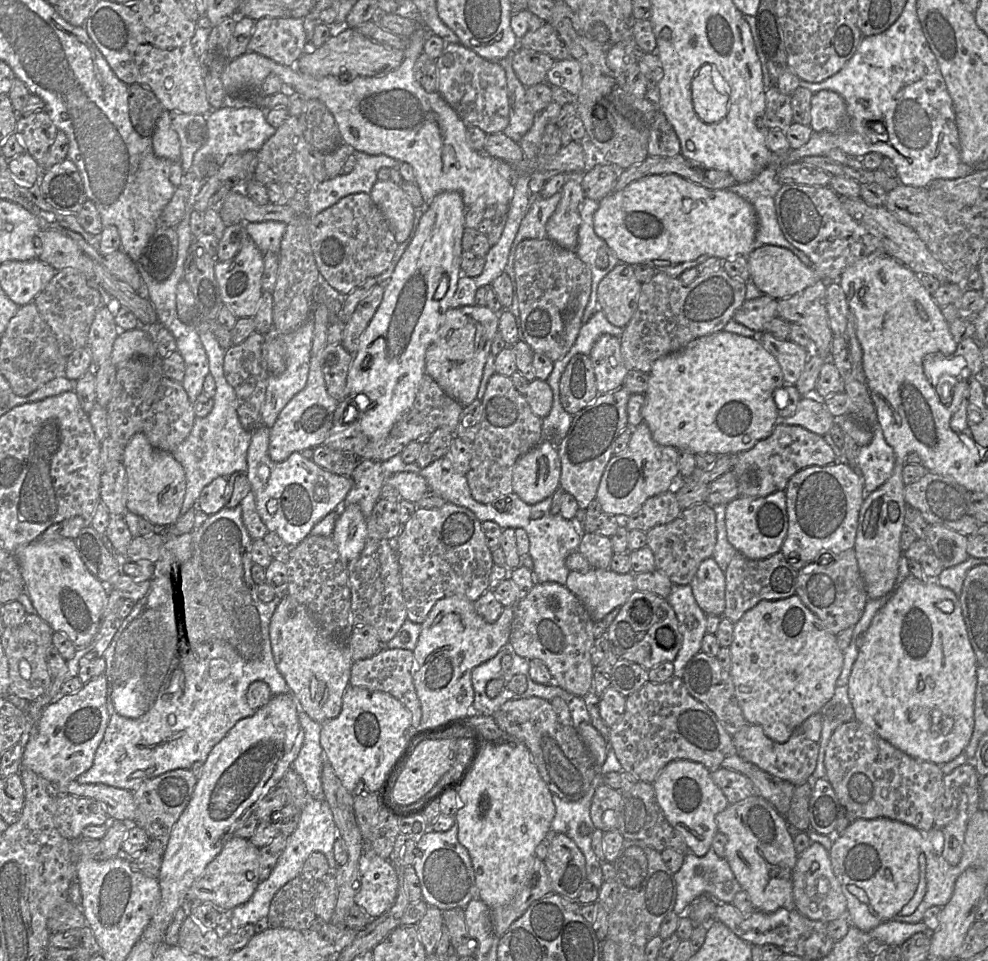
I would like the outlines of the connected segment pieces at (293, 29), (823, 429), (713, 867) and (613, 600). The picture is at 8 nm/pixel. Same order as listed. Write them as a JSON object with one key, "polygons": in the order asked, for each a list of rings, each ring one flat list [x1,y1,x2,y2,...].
{"polygons":[[[264,17,255,23,248,52,290,67,308,49,302,18]],[[802,398,797,405,796,412,790,417,780,418,779,423,799,425,810,432,824,436,830,432,836,421,837,419,823,403]],[[710,847,703,857,697,857,695,854,685,855,680,870,674,873,676,881,676,902,674,912,677,915,685,915,687,907,699,896,709,896,718,903,732,904,735,895,742,891,741,885,735,878,727,860,720,858]],[[591,568,585,573,570,571,565,586,581,601,594,622,603,620,614,608,620,608,636,590,635,574,618,574,609,569]]]}

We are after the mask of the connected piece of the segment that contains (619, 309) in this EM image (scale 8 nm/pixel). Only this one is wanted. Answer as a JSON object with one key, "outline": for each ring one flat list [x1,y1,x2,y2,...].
{"outline":[[623,262,601,280,597,289,598,308,611,324,627,326,637,308,641,285,633,265]]}

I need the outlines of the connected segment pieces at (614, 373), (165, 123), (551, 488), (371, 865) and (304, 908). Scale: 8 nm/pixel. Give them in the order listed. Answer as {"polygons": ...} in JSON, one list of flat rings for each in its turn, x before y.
{"polygons":[[[610,334,601,335,594,343,589,357,599,394,611,392,622,386,629,370,621,354,620,338]],[[164,110,157,121,155,130,151,136,154,154,172,162,180,162,181,148,178,134,174,130,170,113]],[[541,441,515,463,512,488,525,503,536,504,559,488,561,462,557,446,551,441]],[[364,852,359,859,359,882,356,882,355,904,375,919,388,911,396,901,399,870,389,860,373,852]],[[311,853,300,874,285,884,273,897,268,914,269,928,307,930,317,918,315,914,316,898,323,891,324,877,330,871,328,861,323,853]]]}

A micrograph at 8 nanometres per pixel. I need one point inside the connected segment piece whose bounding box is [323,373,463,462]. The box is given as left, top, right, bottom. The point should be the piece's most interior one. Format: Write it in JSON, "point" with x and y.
{"point":[432,408]}

